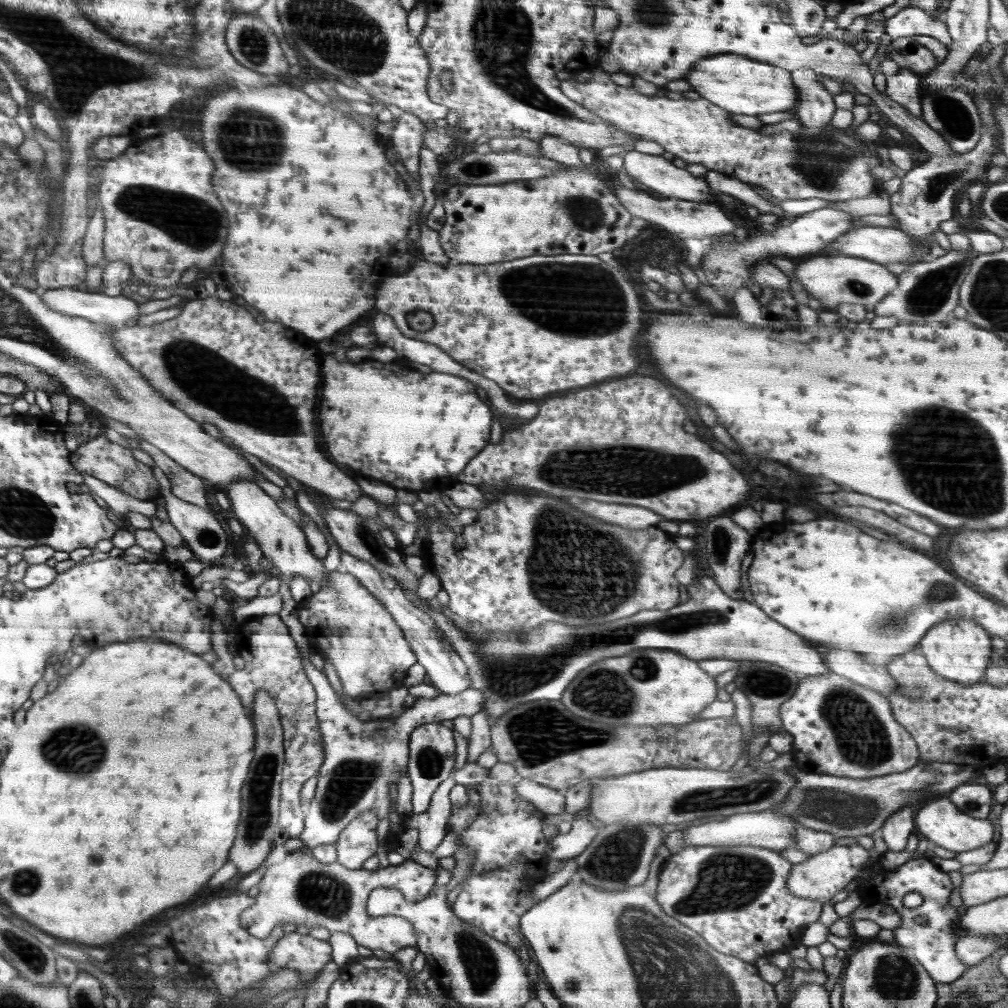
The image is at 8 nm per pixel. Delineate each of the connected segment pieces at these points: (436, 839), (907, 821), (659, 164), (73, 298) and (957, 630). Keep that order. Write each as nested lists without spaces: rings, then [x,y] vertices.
[[[450,776],[438,785],[428,808],[422,814],[411,814],[408,818],[407,828],[416,828],[419,832],[417,849],[432,852],[446,836],[446,824],[452,812],[449,794],[453,786],[456,781]]]
[[[908,806],[892,814],[883,824],[883,828],[878,831],[882,840],[886,842],[888,850],[900,852],[906,850],[906,843],[912,832],[914,832],[915,820],[912,818],[914,809]]]
[[[625,152],[624,170],[665,198],[692,200],[706,203],[710,192],[706,182],[682,170],[661,156],[651,156],[642,152]]]
[[[81,288],[48,289],[44,301],[54,310],[88,318],[99,324],[120,326],[142,316],[142,303],[128,295],[108,296],[99,290]]]
[[[956,618],[942,622],[918,646],[920,646],[922,654],[926,656],[931,670],[936,675],[952,682],[958,682],[958,684],[964,684],[964,686],[981,681],[988,669],[990,654],[992,654],[990,634],[971,619]]]

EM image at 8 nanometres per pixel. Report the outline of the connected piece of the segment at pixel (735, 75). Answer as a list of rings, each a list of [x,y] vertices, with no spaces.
[[[718,54],[703,58],[684,76],[684,80],[710,102],[716,102],[724,106],[724,110],[732,110],[734,114],[748,116],[790,110],[798,102],[798,92],[792,79],[786,69],[736,54]]]

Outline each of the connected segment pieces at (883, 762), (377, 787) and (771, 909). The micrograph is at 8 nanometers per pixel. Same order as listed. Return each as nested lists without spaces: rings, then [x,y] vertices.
[[[833,673],[804,677],[799,685],[779,712],[783,719],[783,730],[793,736],[792,754],[799,772],[872,778],[888,773],[903,773],[918,762],[919,748],[914,744],[914,736],[895,718],[891,701],[879,691],[856,685]]]
[[[306,656],[301,659],[307,678],[314,684],[317,694],[316,716],[324,742],[324,762],[317,776],[317,787],[310,809],[306,814],[306,824],[299,838],[305,846],[313,849],[322,845],[334,845],[342,832],[355,818],[372,810],[379,816],[385,827],[389,825],[388,814],[394,809],[389,797],[390,784],[408,774],[410,764],[410,736],[420,725],[430,722],[454,719],[463,714],[471,717],[484,709],[486,697],[474,686],[464,692],[457,700],[440,694],[435,698],[419,697],[414,705],[401,711],[400,716],[390,719],[360,721],[355,711],[348,711],[342,700],[334,692],[325,672],[318,670]]]
[[[688,845],[677,853],[670,855],[658,876],[658,888],[656,888],[655,898],[659,901],[663,911],[672,918],[696,930],[698,934],[704,934],[703,938],[708,938],[708,942],[712,942],[712,946],[722,954],[732,955],[733,957],[743,959],[746,962],[756,962],[760,956],[770,956],[777,952],[790,952],[793,948],[801,944],[802,935],[806,930],[806,924],[812,924],[819,920],[819,916],[823,912],[823,905],[814,899],[796,896],[787,888],[787,882],[790,880],[791,873],[794,871],[794,866],[788,859],[781,856],[780,853],[774,850],[760,846],[694,846]]]

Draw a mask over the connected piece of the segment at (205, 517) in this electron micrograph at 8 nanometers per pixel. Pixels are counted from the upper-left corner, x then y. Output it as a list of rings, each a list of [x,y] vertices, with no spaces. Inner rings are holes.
[[[157,465],[154,466],[154,476],[158,478],[160,486],[162,486],[162,496],[166,500],[166,508],[168,510],[171,521],[176,525],[176,528],[182,532],[186,539],[186,544],[190,549],[194,550],[194,554],[198,559],[203,560],[218,560],[226,554],[230,542],[228,542],[228,534],[222,528],[222,522],[214,516],[214,512],[208,507],[198,506],[196,503],[191,503],[173,493],[173,484],[169,477]]]

